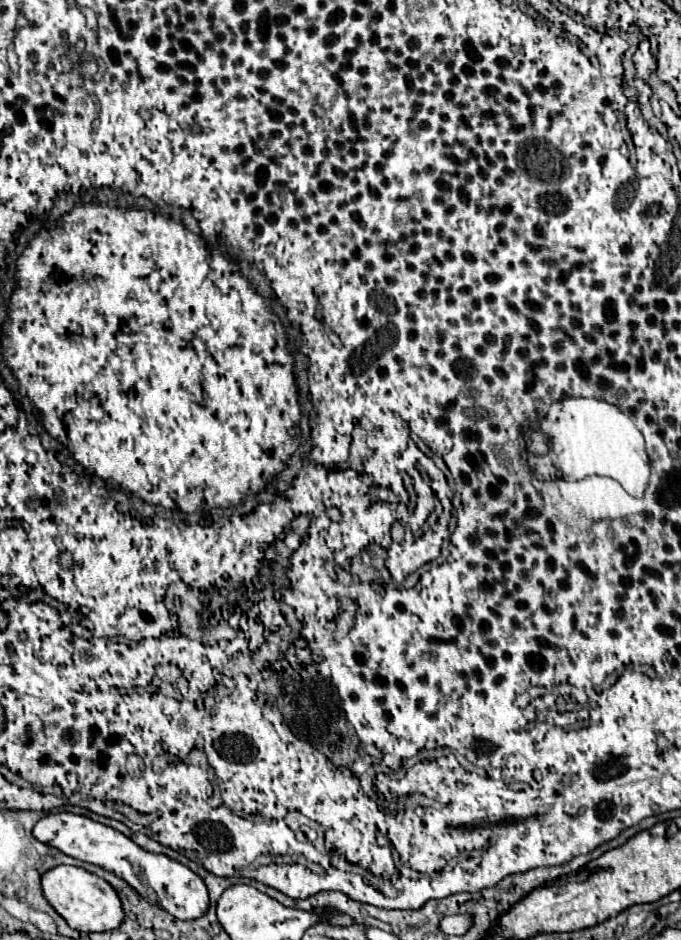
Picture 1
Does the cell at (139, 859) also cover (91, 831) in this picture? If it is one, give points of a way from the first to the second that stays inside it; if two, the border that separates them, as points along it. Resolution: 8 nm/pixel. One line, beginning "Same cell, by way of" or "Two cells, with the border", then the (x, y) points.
Same cell, by way of (132, 850)

